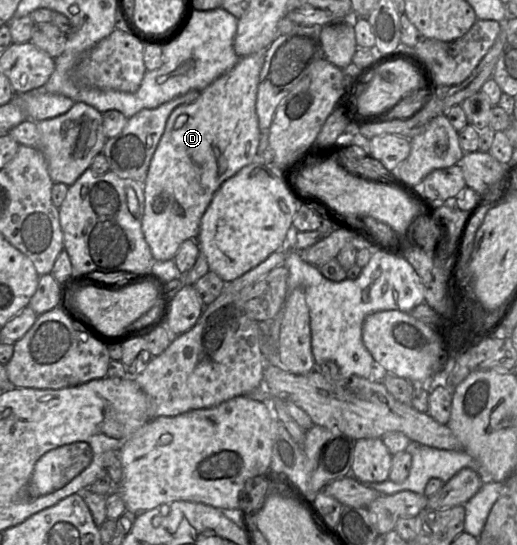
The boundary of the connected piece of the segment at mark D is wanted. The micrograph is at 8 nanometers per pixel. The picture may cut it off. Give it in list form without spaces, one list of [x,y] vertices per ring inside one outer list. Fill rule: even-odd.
[[[264,52],[240,58],[231,70],[202,90],[195,101],[178,106],[170,114],[143,184],[142,231],[155,261],[174,260],[185,240],[196,239],[201,218],[215,192],[226,180],[256,160],[261,130],[255,106],[263,63]]]

